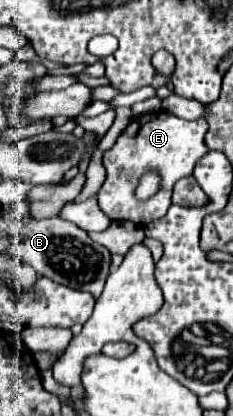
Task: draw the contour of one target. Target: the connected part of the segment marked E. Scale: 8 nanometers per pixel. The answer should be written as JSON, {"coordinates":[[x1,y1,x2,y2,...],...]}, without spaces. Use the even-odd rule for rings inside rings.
{"coordinates":[[166,111,134,117,118,137,116,145,104,153,104,167,108,175,106,175,106,183,100,187,98,193,100,209,110,219,120,219,120,221,128,219,136,225,146,225,150,221,164,217,172,205,174,183,180,181,182,177,192,175,196,163,210,151,204,143,206,131,208,131,208,123,204,119,186,121],[148,169,156,169,160,173,162,187,152,199,140,203,134,199,134,187,138,183,138,177]]}

